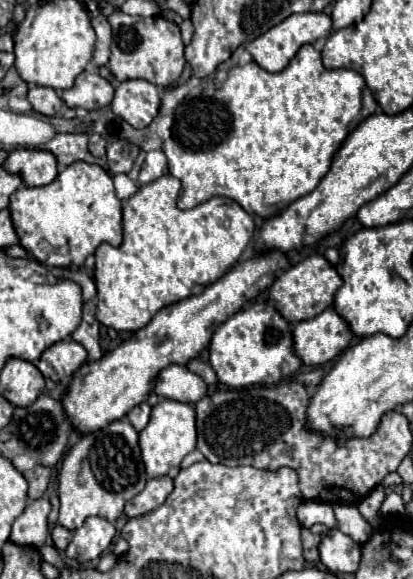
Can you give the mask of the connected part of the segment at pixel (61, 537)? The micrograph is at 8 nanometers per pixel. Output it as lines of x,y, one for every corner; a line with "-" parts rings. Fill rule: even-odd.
55,525
53,531
51,531
51,537
53,537
53,543
57,549
65,551
65,547
69,545
69,539
73,539
73,531
61,527
61,525

